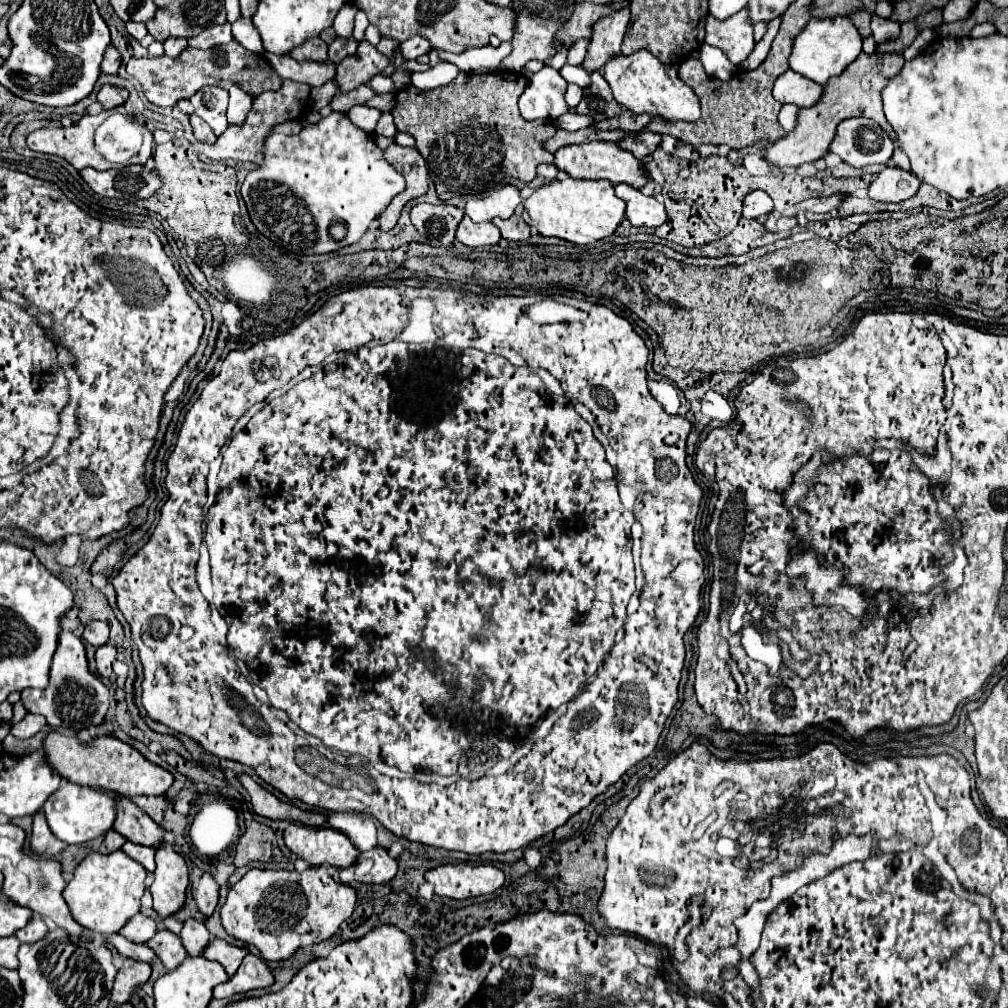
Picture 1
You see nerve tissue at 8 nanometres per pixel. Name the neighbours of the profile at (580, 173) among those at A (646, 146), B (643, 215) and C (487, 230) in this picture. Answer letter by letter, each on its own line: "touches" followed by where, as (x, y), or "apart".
A: touches (629, 151)
B: touches (627, 184)
C: apart

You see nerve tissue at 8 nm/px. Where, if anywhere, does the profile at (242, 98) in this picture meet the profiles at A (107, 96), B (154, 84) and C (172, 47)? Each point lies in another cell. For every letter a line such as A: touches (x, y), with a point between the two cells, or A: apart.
A: apart
B: touches (241, 88)
C: apart

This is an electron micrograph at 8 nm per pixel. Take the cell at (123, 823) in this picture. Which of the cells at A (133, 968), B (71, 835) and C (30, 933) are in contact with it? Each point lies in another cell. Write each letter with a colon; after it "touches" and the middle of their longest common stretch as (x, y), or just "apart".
A: apart
B: touches (115, 810)
C: apart

